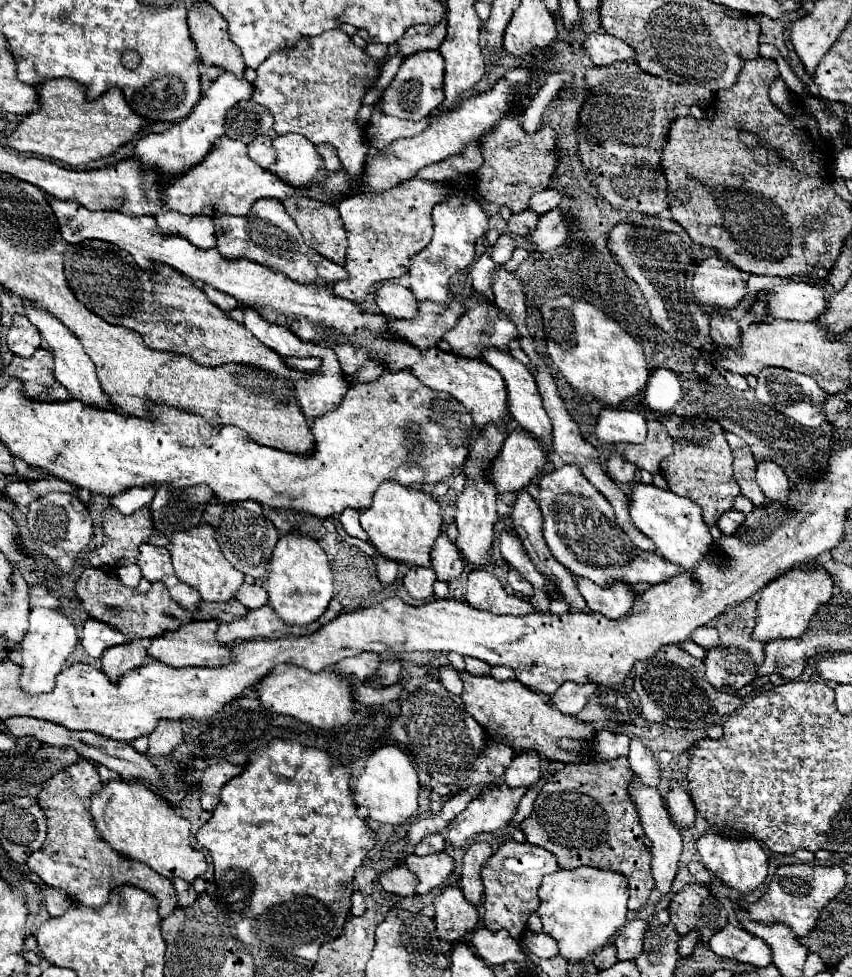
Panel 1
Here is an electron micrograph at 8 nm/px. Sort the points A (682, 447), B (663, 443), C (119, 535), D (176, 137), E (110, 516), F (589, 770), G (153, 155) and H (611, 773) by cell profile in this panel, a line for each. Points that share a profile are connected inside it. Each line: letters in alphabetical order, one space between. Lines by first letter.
A
B
C E
D G
F H

